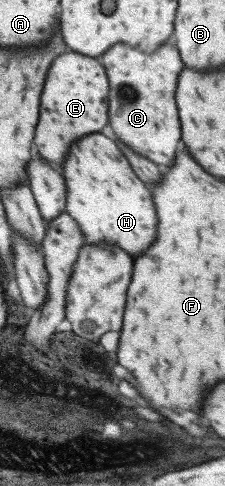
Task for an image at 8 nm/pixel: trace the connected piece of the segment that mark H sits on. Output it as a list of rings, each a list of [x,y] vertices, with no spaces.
[[[92,133],[88,137],[82,137],[78,145],[74,143],[68,147],[68,155],[60,167],[66,188],[64,209],[76,221],[84,237],[84,244],[108,243],[110,247],[120,247],[122,251],[126,251],[126,255],[134,258],[142,255],[142,251],[156,241],[155,207],[149,187],[136,177],[117,144],[100,133]]]

